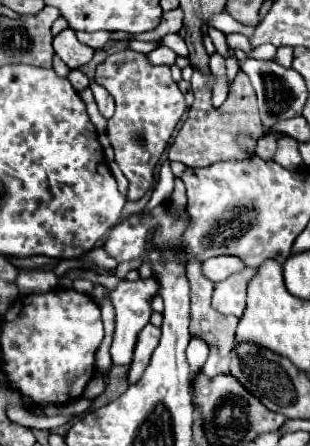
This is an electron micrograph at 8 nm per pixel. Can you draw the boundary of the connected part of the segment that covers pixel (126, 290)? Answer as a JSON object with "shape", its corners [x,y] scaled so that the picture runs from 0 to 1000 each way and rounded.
{"shape":[[[477,623],[477,628],[439,628],[439,632],[413,632],[413,628],[394,628],[361,655],[355,655],[355,668],[361,668],[361,682],[368,682],[368,695],[374,695],[374,744],[368,744],[368,767],[361,767],[361,780],[355,780],[355,794],[361,794],[361,816],[368,821],[406,821],[426,812],[426,798],[432,798],[432,780],[439,780],[439,767],[445,767],[445,749],[452,740],[477,726],[484,717],[484,668],[510,655],[510,637],[497,637],[497,623]]]}

